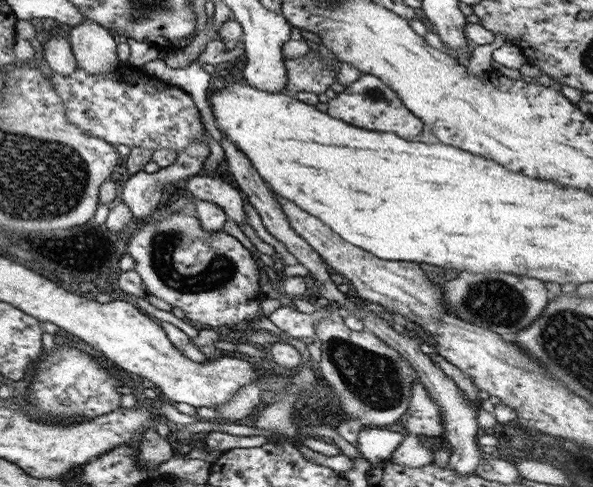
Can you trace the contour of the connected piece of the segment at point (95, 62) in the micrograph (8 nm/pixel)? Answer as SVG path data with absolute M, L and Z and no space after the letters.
M84 20L67 32L76 67L83 69L85 73L105 77L121 64L115 54L117 43L109 31L99 24Z

